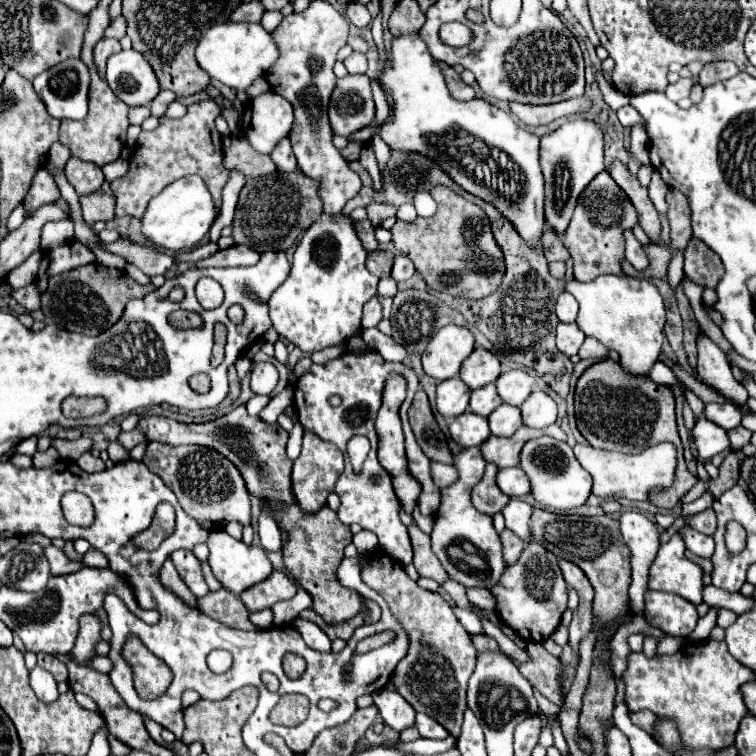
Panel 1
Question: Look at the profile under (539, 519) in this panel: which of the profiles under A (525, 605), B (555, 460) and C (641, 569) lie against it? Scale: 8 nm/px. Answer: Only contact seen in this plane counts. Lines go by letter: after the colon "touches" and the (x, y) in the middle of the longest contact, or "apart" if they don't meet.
A: touches (546, 549)
B: touches (553, 510)
C: touches (630, 565)

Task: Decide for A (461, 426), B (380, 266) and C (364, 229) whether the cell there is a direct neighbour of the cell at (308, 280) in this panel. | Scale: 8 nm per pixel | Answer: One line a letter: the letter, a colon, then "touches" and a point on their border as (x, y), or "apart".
A: apart
B: touches (369, 270)
C: touches (359, 238)

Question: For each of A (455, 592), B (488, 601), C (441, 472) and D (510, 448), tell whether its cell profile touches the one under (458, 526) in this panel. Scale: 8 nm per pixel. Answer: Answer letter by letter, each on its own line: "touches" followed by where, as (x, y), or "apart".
A: touches (458, 582)
B: touches (479, 587)
C: touches (456, 478)
D: touches (482, 454)

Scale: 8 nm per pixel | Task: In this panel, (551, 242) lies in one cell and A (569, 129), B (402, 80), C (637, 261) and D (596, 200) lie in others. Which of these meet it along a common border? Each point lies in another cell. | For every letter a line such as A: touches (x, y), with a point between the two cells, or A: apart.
A: touches (555, 230)
B: touches (541, 241)
C: apart
D: touches (565, 247)

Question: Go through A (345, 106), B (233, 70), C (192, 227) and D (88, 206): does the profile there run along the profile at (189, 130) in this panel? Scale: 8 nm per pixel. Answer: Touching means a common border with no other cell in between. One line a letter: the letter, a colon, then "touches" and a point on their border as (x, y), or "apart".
A: apart
B: apart
C: touches (176, 180)
D: touches (114, 205)

